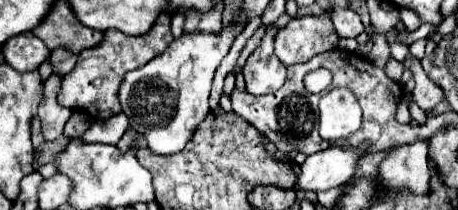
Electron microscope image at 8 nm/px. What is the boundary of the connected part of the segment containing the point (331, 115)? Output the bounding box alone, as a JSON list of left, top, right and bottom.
[319,89,361,141]

